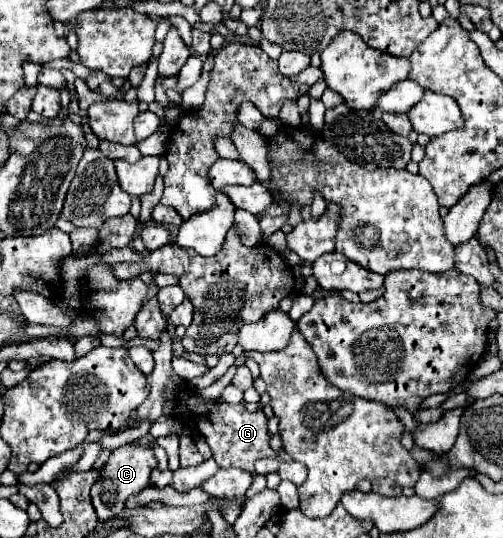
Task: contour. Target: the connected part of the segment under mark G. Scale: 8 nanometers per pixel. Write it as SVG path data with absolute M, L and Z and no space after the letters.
M174 387L172 395L174 415L182 423L194 423L194 431L200 433L214 453L214 461L220 467L240 467L254 473L254 463L264 457L272 457L270 433L268 433L268 417L258 411L248 411L242 403L226 403L222 397L218 399L202 399L196 393L190 393L182 387Z

